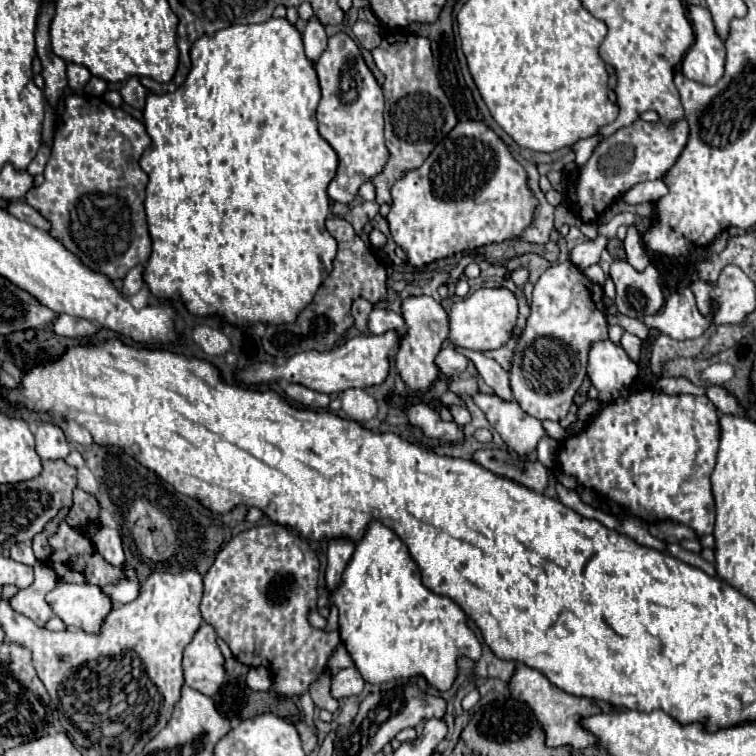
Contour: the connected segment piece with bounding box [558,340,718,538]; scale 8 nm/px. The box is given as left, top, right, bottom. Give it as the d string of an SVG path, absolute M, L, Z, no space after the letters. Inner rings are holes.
M602 340L602 342L594 342L590 346L588 352L588 378L592 382L592 386L598 390L598 400L600 402L608 402L606 406L600 408L600 412L590 420L590 424L574 436L568 436L560 448L558 448L558 462L564 474L574 476L582 486L596 490L598 494L606 496L608 500L620 504L624 508L624 512L628 516L640 518L644 522L656 522L656 520L670 520L676 524L684 524L688 528L692 528L696 532L698 538L712 534L714 532L714 498L712 498L712 488L710 488L710 474L714 470L716 464L716 454L718 454L718 410L716 406L708 400L708 396L692 396L692 394L664 394L664 392L654 392L654 390L638 390L634 392L632 386L636 382L638 376L638 364L624 352L622 346L610 342L610 340Z

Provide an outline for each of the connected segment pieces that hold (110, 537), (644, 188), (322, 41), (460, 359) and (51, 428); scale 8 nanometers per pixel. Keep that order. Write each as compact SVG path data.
M102 526L102 528L90 528L90 532L94 532L94 546L100 552L100 556L108 564L112 564L116 568L124 568L126 566L126 558L124 558L120 534L116 530L106 528L106 526Z
M658 178L658 180L652 180L652 182L638 182L638 184L634 184L622 196L622 200L626 204L636 206L636 204L642 204L642 202L654 202L654 200L658 200L664 194L666 194L666 184Z
M312 16L304 30L304 50L312 62L316 62L318 52L322 52L322 48L326 48L326 40L328 40L328 36L324 32L322 22L316 16Z
M444 346L444 348L438 352L438 356L436 356L434 362L436 362L438 370L440 370L442 374L446 374L446 376L458 376L458 374L462 374L462 372L466 370L466 366L468 366L468 358L462 356L460 352L456 352L452 346Z
M40 422L36 426L36 452L42 460L66 458L70 452L70 446L64 438L62 428L50 422Z

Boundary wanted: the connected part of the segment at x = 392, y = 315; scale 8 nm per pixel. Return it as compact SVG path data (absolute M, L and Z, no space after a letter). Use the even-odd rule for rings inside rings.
M374 308L368 318L368 332L370 334L384 334L390 330L400 332L404 328L404 320L400 314L388 310L388 308Z

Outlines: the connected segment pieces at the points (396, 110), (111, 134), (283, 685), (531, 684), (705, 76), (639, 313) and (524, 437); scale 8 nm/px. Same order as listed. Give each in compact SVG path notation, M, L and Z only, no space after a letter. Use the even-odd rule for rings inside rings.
M408 32L390 34L382 40L382 44L372 54L374 54L376 66L386 76L382 90L386 98L386 110L384 110L386 146L390 150L390 160L384 172L376 176L372 182L376 186L376 202L390 206L392 184L404 178L406 172L420 168L424 160L430 156L430 152L436 148L436 144L452 132L452 128L458 124L458 118L456 118L456 112L452 112L452 106L438 82L438 74L432 62L430 42L424 36L414 36ZM416 94L422 98L418 100L408 98Z
M70 96L66 98L66 106L64 106L64 112L62 112L62 126L56 130L54 134L54 144L52 144L52 156L44 168L44 184L38 186L38 188L30 188L30 192L26 194L26 202L32 206L32 208L38 208L38 212L42 212L42 216L46 216L52 224L52 236L58 238L70 252L74 252L88 268L96 270L96 272L102 272L106 276L110 276L114 282L116 280L122 280L126 276L126 272L138 264L146 264L148 258L150 258L150 250L152 250L152 240L150 240L150 234L148 234L148 226L146 226L146 214L144 214L144 188L148 184L148 174L140 168L140 156L142 152L152 144L148 132L146 132L146 126L132 118L128 112L124 112L122 108L112 108L110 104L106 104L102 98L96 98L96 96Z
M268 524L256 526L236 534L216 556L208 574L204 576L204 598L200 612L206 624L230 646L232 654L248 666L264 666L274 674L272 690L280 696L298 696L324 672L328 658L340 644L338 632L316 630L308 622L308 610L316 608L316 582L320 562L308 542L286 526Z
M518 666L512 676L510 676L510 682L508 682L508 690L510 690L510 696L516 698L516 700L522 700L530 706L530 710L534 712L536 720L542 724L544 728L544 734L546 734L546 746L572 746L576 750L580 748L586 748L586 746L596 746L596 740L594 736L590 736L580 724L578 720L582 716L592 716L592 714L598 714L598 712L606 712L606 710L614 710L614 706L610 704L604 704L604 702L598 702L598 700L590 700L590 698L580 698L580 696L572 696L564 690L560 690L558 686L550 684L550 680L538 672L538 670L532 670L528 666Z
M686 4L694 28L694 44L682 58L682 74L700 84L716 84L722 78L726 48L714 32L712 16L704 6Z
M614 260L610 276L616 286L614 302L620 314L642 320L644 316L656 314L664 304L654 266L648 266L644 272L636 272L626 260Z
M478 392L472 396L472 402L486 414L490 424L516 454L530 454L536 448L538 440L546 434L542 422L522 412L516 400L506 402L496 394Z

